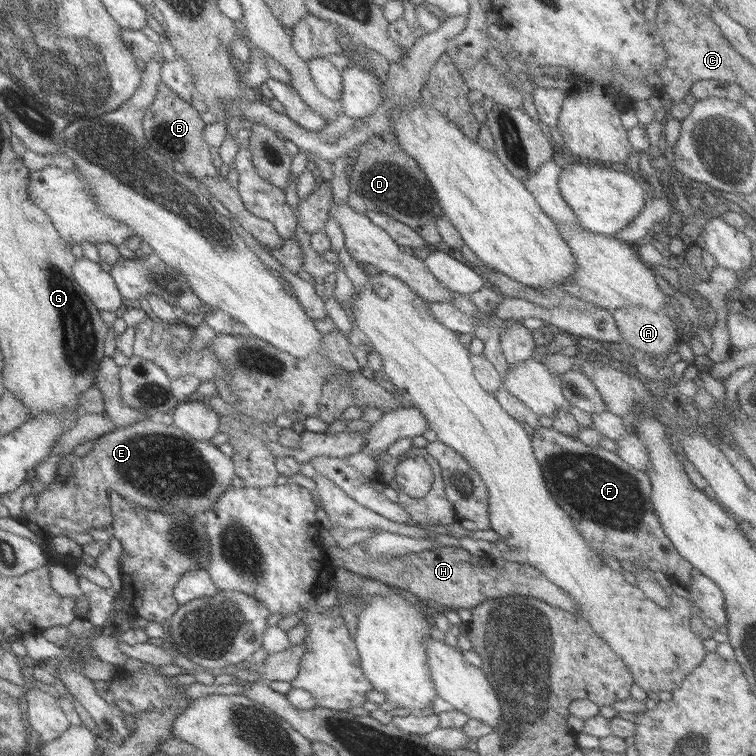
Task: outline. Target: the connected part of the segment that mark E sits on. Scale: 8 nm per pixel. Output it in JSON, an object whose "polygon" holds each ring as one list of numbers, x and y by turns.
{"polygon":[[149,418,103,434,85,456,61,457,53,482,36,495,35,511,21,511,15,520,37,536,47,563,61,565,73,573,76,559,54,552,52,538,67,532,86,533,91,528,108,530,112,522,108,504,111,494,118,495,129,507,201,515,215,505,232,480,231,458,224,456,210,441,193,440,175,426]]}

